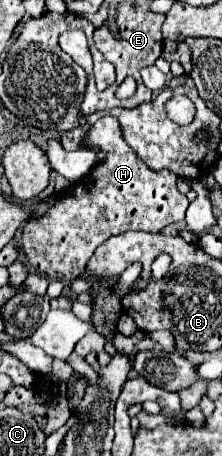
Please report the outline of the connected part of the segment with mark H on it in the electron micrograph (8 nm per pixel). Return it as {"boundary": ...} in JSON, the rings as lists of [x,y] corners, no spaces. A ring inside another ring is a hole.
{"boundary":[[[114,117],[96,121],[86,133],[84,141],[102,151],[104,161],[96,163],[86,181],[76,183],[68,191],[56,193],[54,205],[46,215],[32,217],[22,227],[22,253],[26,265],[56,281],[72,281],[84,277],[86,261],[94,249],[112,235],[124,231],[162,231],[166,225],[182,221],[188,209],[188,199],[176,187],[178,177],[168,171],[154,173],[134,151],[126,145]]]}

